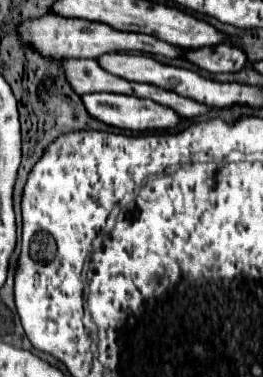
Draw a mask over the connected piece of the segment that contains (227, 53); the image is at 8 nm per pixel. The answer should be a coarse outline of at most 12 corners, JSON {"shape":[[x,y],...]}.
{"shape":[[231,44],[187,50],[207,72],[239,72],[247,54]]}

